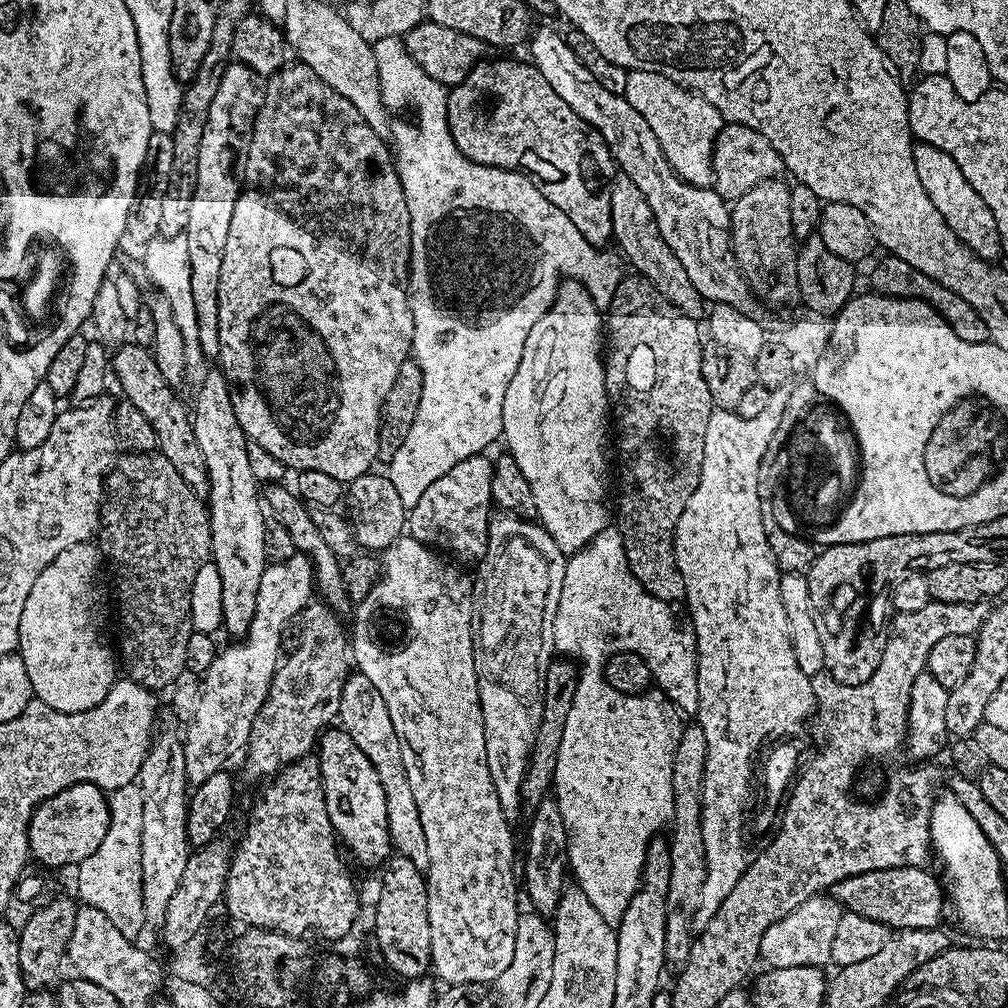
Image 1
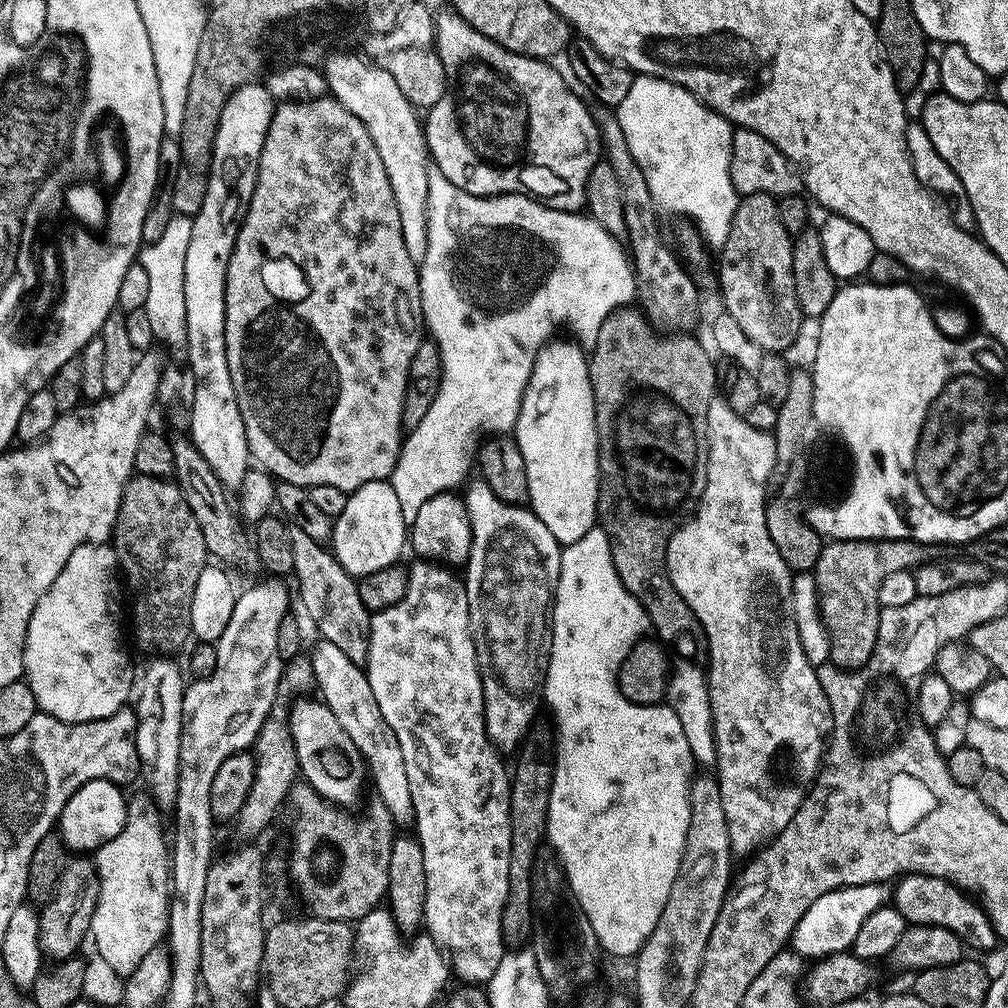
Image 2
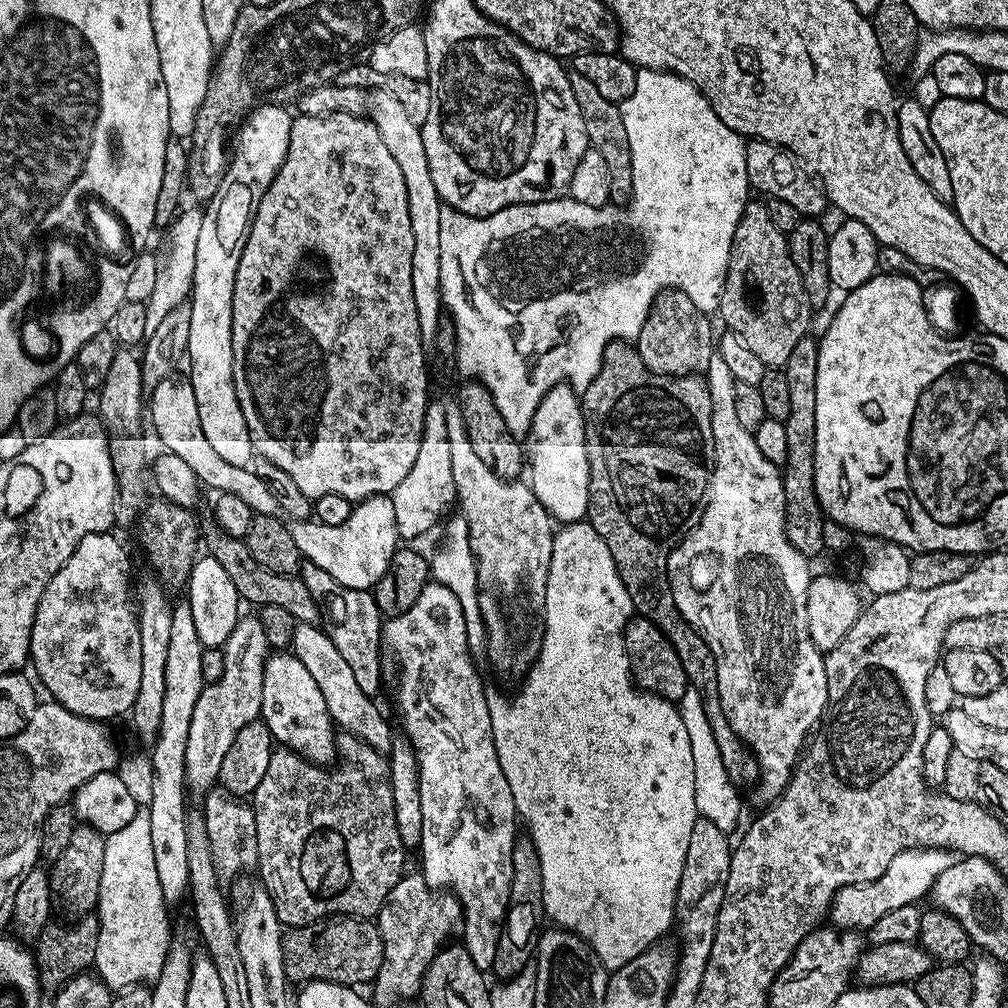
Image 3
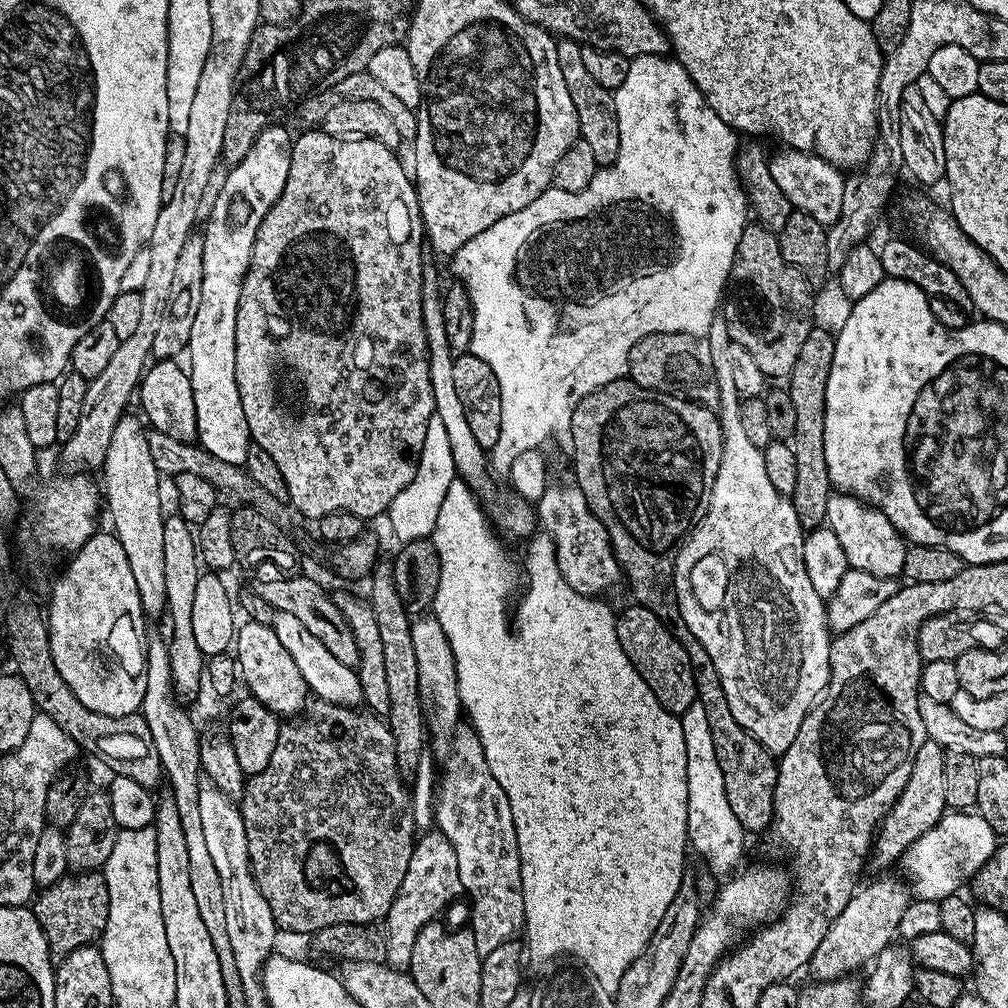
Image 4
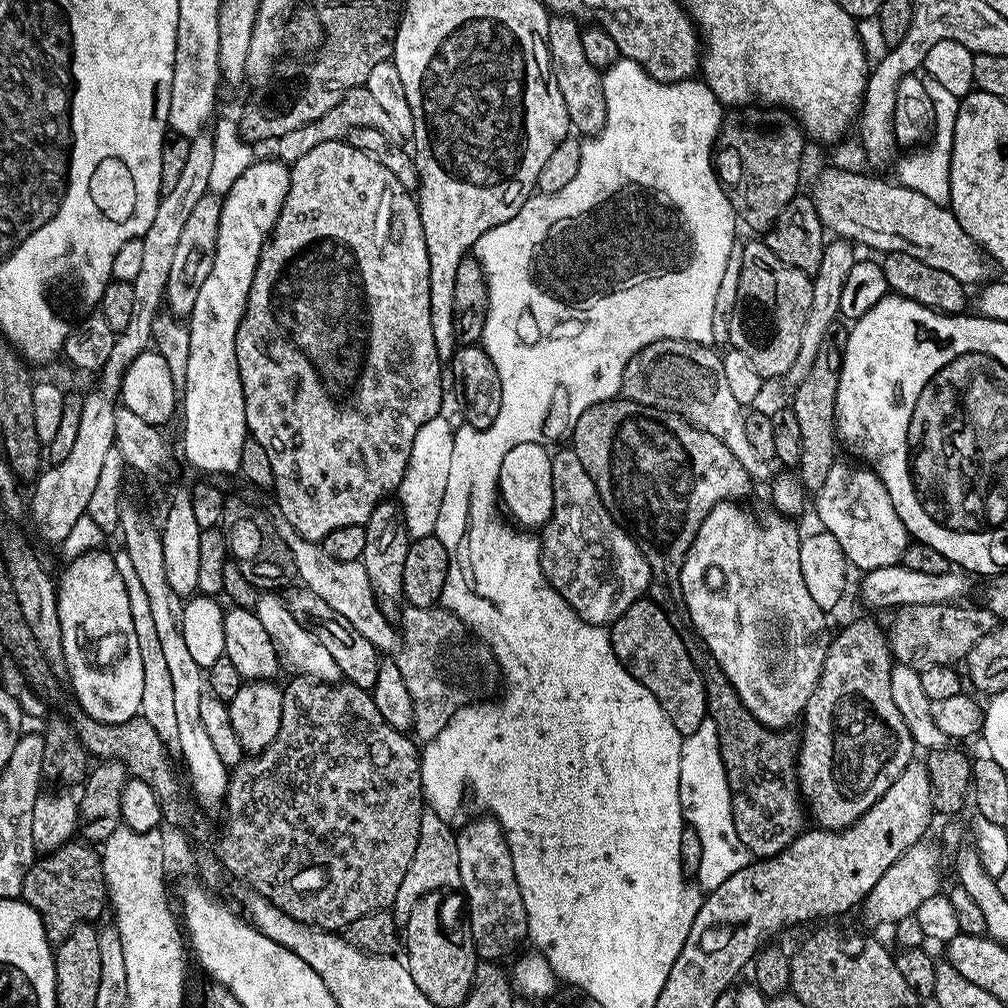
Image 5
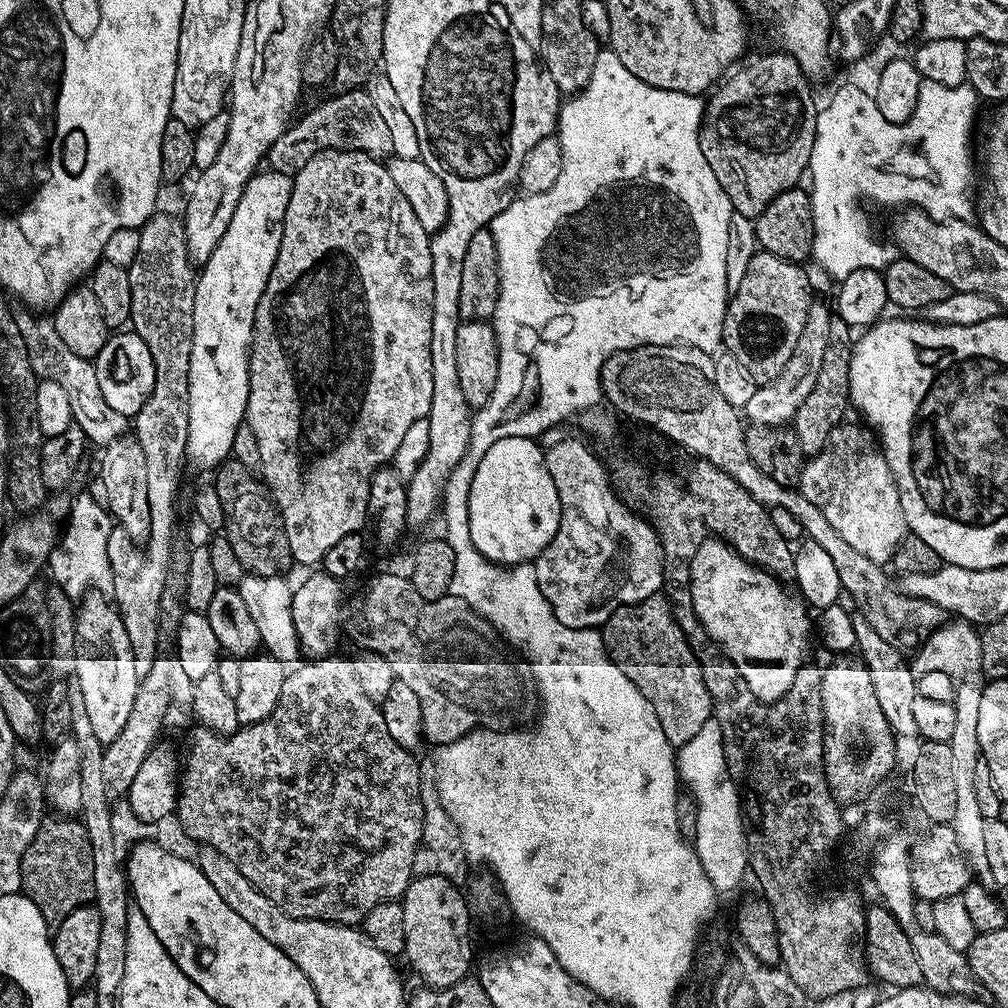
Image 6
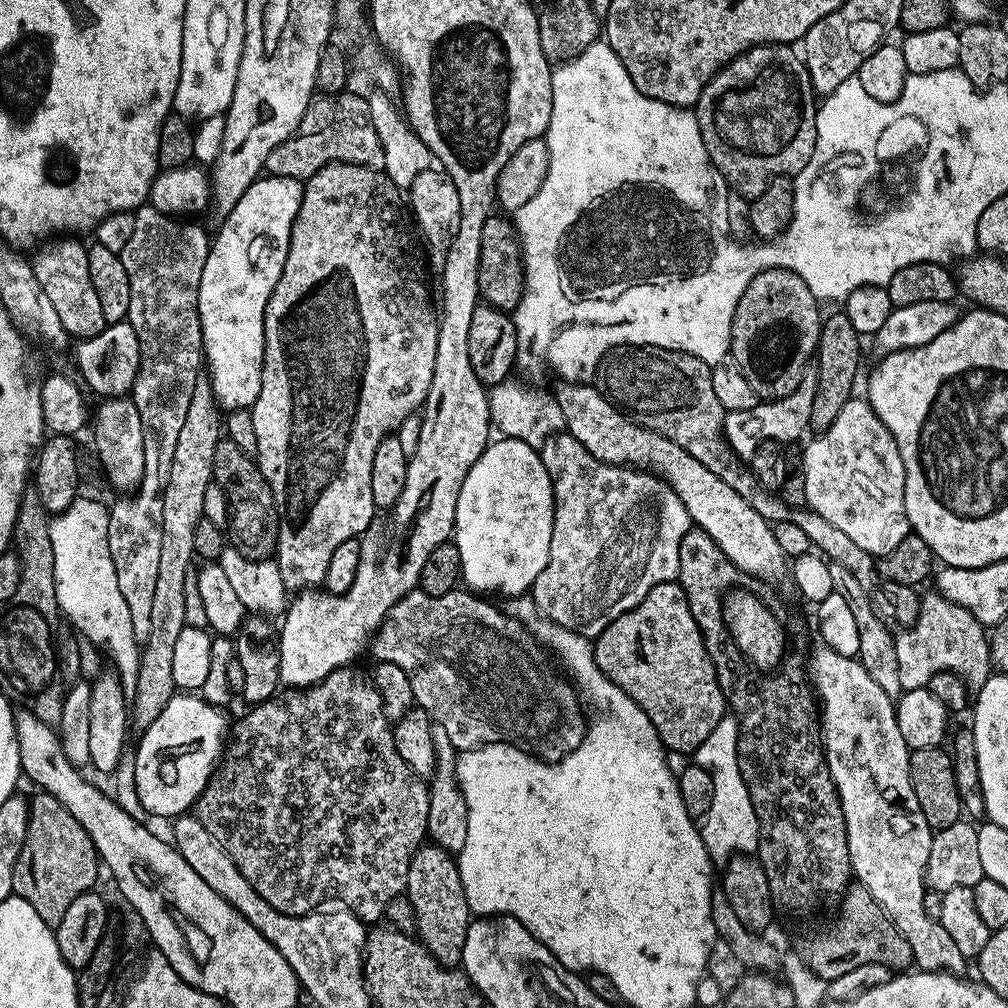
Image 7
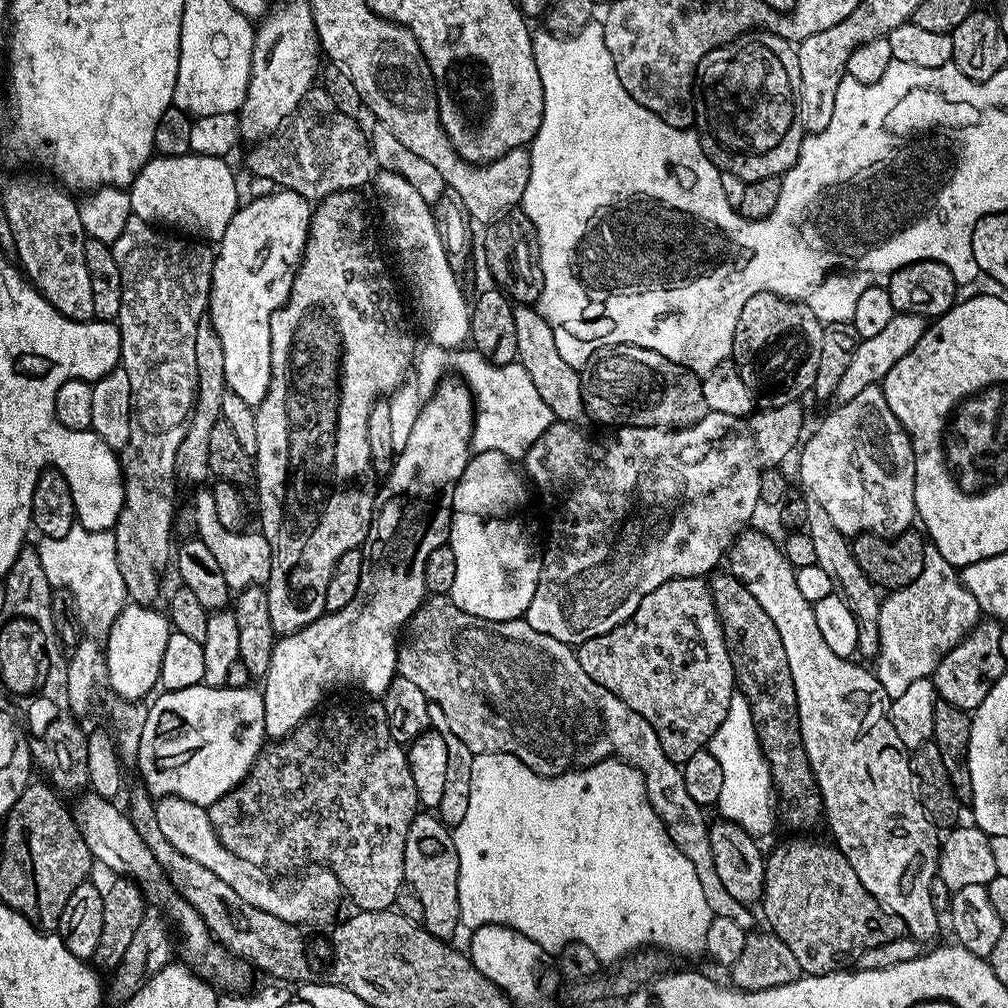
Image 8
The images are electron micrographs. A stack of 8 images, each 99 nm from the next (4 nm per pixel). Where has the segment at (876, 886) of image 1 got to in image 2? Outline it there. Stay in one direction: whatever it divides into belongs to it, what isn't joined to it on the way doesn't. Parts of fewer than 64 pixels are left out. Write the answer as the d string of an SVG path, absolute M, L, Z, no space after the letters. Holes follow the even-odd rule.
M919 874L901 875L894 886L894 906L909 925L942 926L953 932L969 949L988 952L998 944L996 930L988 913L971 895L966 894L965 889L956 887L949 880Z

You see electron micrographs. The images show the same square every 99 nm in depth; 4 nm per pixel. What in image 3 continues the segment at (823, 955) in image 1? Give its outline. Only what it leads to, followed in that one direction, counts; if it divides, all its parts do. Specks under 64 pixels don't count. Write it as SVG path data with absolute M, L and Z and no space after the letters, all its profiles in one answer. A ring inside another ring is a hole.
M908 848L900 852L890 866L886 866L886 874L882 878L874 878L874 882L846 886L836 891L832 899L830 920L840 930L870 930L882 914L890 914L890 910L898 910L902 906L923 901L923 896L931 893L934 882L942 870L954 863L951 851L943 848Z

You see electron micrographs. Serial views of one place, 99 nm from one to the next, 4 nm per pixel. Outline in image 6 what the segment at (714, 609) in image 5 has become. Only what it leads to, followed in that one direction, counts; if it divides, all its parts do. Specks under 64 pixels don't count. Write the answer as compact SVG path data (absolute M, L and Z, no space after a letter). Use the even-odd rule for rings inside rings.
M709 538L694 554L690 576L690 592L694 602L694 612L706 626L711 638L725 656L738 666L738 674L746 678L746 686L754 690L758 699L765 702L780 700L788 691L797 687L796 675L808 656L808 639L813 639L814 624L808 621L809 609L799 595L788 596L781 581L771 572L745 560L731 544L723 539Z

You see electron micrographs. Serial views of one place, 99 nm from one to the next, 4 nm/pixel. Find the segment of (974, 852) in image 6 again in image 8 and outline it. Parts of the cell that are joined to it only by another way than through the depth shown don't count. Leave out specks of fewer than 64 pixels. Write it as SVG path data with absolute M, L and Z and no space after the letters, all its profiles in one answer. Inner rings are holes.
M925 547L922 574L918 574L910 586L889 591L880 606L880 649L874 657L874 671L878 682L882 682L882 690L886 690L889 698L895 698L902 687L900 668L936 668L944 655L961 643L979 620L982 620L982 613L978 602L960 581L958 569L946 562L936 548Z

